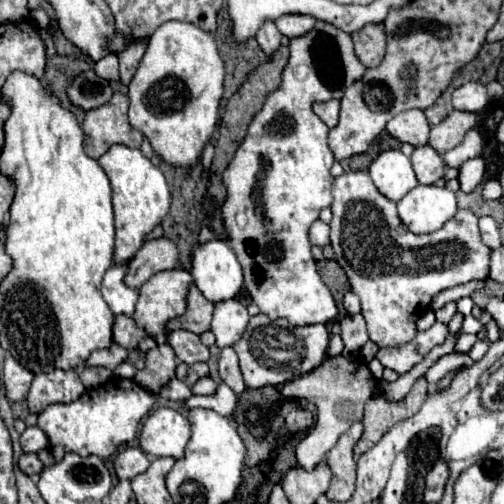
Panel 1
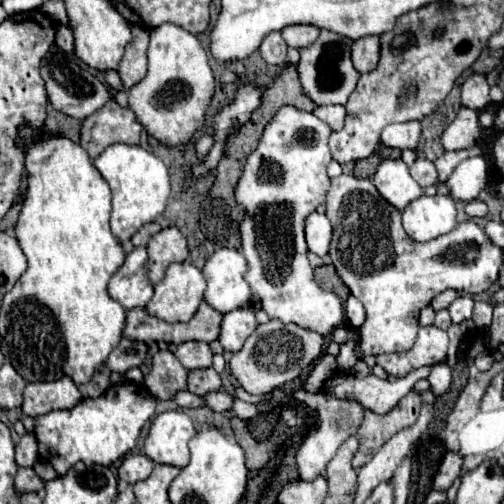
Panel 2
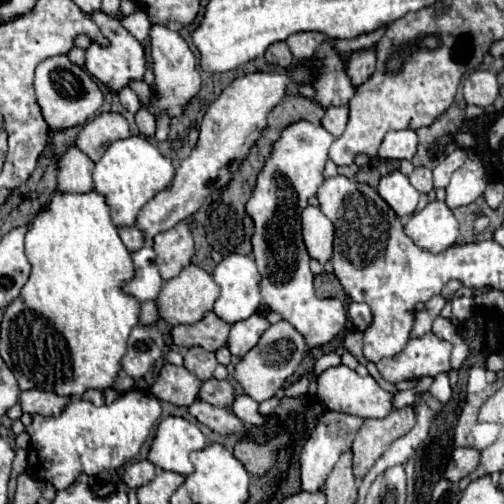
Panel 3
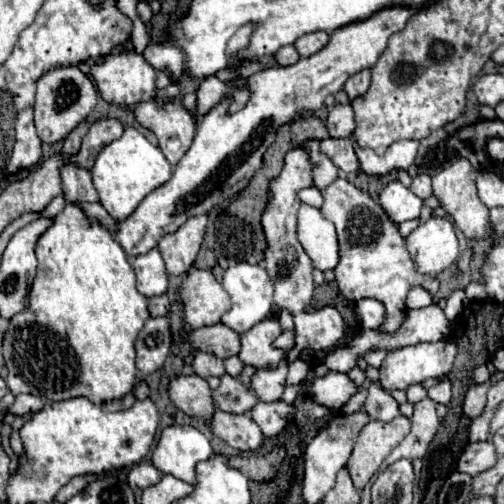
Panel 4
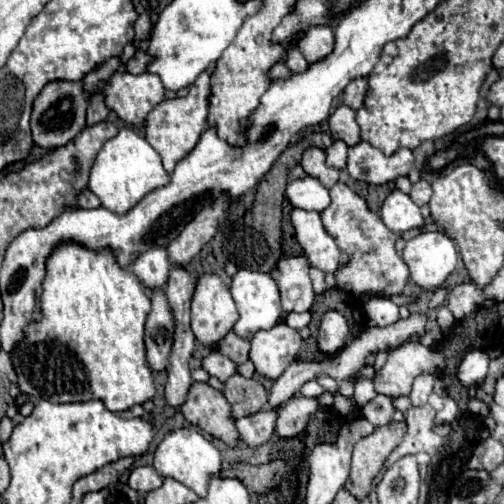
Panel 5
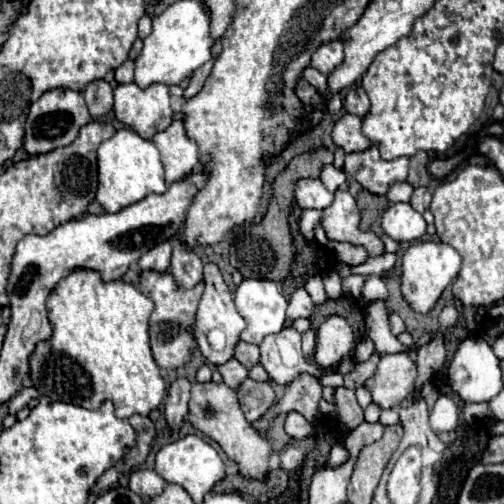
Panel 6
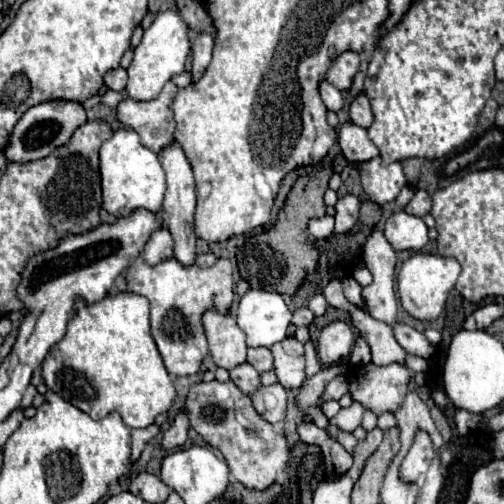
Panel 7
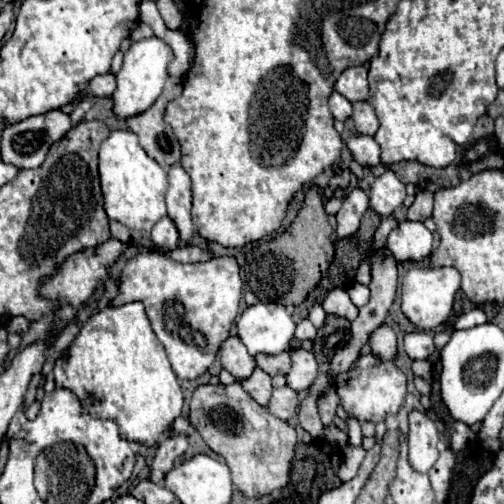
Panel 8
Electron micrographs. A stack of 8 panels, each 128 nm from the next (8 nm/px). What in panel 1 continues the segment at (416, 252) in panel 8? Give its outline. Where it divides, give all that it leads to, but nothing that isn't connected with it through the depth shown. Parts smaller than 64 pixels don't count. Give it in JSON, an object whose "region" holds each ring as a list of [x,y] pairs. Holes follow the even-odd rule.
{"region":[[[400,150],[382,152],[368,168],[368,174],[376,188],[392,202],[400,202],[418,184],[410,158]]]}

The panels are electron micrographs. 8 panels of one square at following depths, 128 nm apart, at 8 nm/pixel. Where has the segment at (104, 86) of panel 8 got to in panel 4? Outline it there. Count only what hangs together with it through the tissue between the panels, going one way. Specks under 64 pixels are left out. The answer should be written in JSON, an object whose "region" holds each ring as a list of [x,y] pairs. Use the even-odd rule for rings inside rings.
{"region":[[[150,44],[142,56],[148,64],[152,64],[156,70],[170,70],[174,78],[180,78],[184,72],[184,54],[176,46],[170,44]]]}

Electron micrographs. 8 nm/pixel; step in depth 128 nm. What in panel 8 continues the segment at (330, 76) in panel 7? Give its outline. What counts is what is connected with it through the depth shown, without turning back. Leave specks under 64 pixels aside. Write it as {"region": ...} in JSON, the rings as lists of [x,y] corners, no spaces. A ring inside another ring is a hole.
{"region":[[[356,66],[356,68],[344,70],[334,88],[352,104],[366,102],[368,100],[368,70],[366,70],[366,66]]]}

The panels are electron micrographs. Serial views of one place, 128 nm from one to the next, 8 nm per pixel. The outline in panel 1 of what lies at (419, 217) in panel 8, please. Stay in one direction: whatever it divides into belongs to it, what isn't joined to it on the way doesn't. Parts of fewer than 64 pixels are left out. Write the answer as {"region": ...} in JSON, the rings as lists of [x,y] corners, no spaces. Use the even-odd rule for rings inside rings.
{"region":[[[416,146],[412,154],[412,168],[416,172],[416,178],[420,184],[434,184],[440,180],[446,172],[444,162],[440,160],[438,152],[434,148],[426,146]]]}

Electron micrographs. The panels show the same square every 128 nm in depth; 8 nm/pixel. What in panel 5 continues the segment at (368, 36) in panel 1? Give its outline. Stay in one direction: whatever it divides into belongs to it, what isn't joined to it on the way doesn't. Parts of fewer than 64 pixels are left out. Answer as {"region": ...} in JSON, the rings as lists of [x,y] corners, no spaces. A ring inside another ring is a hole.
{"region":[[[358,78],[358,80],[352,80],[346,90],[344,90],[344,104],[350,106],[352,110],[360,110],[362,104],[364,104],[364,96],[366,96],[366,78]]]}

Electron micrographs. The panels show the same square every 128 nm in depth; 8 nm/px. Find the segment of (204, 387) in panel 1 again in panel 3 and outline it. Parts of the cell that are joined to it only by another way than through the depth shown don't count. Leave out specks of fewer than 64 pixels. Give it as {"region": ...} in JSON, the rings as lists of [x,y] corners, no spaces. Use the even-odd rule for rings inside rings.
{"region":[[[236,396],[234,404],[232,404],[232,412],[244,420],[246,424],[252,424],[252,426],[264,426],[266,424],[266,416],[260,414],[258,410],[258,404],[250,398],[250,396]]]}

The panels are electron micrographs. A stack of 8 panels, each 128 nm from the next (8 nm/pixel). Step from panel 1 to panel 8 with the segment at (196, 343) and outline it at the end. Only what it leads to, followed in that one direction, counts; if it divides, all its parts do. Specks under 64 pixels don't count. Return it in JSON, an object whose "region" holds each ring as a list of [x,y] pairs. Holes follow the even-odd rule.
{"region":[[[256,368],[254,374],[248,380],[240,380],[240,384],[260,406],[268,406],[268,400],[272,398],[272,378],[266,372]]]}

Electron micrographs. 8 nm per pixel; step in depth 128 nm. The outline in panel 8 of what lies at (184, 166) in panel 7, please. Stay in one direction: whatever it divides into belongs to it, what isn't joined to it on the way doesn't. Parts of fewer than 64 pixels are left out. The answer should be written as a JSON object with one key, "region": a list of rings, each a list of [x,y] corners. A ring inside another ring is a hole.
{"region":[[[172,166],[168,172],[168,192],[166,192],[166,206],[168,206],[168,216],[174,220],[180,238],[184,242],[190,240],[192,236],[192,220],[190,220],[190,208],[192,208],[192,192],[190,192],[190,176],[184,172],[184,168]]]}

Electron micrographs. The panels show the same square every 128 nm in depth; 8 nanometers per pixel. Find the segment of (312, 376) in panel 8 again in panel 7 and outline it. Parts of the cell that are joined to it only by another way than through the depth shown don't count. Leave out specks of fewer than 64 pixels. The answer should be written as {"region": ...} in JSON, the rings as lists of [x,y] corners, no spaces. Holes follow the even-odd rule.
{"region":[[[284,338],[270,350],[274,354],[274,370],[278,382],[288,390],[300,388],[300,384],[304,384],[306,380],[304,346],[296,338]]]}

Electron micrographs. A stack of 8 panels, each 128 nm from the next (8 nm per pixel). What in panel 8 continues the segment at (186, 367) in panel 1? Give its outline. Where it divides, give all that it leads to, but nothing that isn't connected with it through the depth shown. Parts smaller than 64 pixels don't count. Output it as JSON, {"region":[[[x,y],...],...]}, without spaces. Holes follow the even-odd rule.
{"region":[[[284,386],[284,388],[276,388],[272,394],[272,400],[268,404],[270,414],[282,418],[282,420],[290,420],[294,416],[294,412],[298,410],[300,402],[298,402],[298,392],[294,392],[292,388]]]}

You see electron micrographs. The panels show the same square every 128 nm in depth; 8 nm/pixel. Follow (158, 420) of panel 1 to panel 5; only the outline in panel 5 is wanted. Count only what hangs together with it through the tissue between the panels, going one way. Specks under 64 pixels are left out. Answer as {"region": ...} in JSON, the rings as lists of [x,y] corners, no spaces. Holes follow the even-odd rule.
{"region":[[[180,428],[176,432],[170,432],[158,444],[154,454],[154,468],[156,472],[160,472],[160,476],[174,478],[176,482],[194,490],[198,496],[204,496],[204,492],[208,492],[208,476],[218,476],[220,464],[222,464],[220,452],[196,428]]]}

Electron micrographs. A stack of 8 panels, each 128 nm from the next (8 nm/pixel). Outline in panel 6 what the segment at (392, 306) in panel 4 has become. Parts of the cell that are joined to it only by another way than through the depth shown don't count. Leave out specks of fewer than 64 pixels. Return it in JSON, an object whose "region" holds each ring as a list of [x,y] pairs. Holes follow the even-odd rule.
{"region":[[[336,190],[334,202],[322,214],[322,226],[326,236],[336,242],[360,244],[368,250],[370,256],[382,254],[382,240],[372,232],[360,230],[360,212],[356,200],[348,190]]]}

